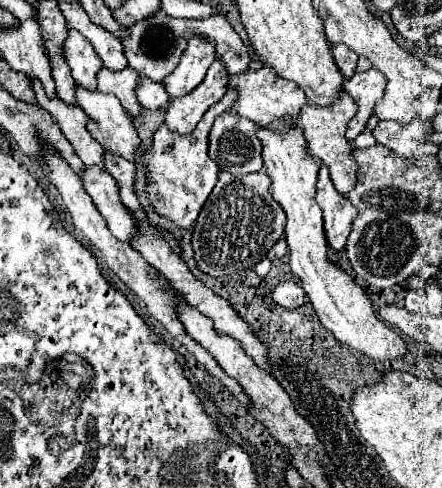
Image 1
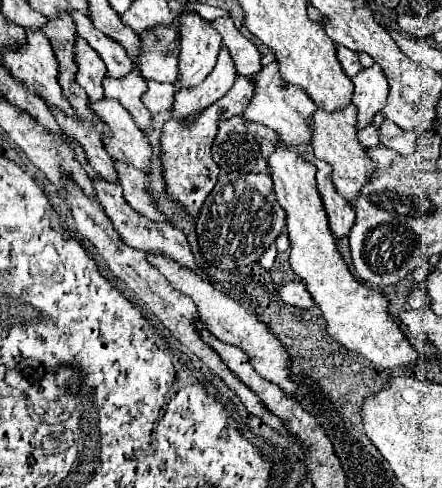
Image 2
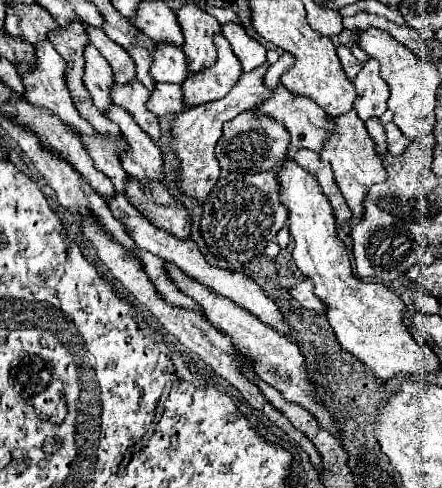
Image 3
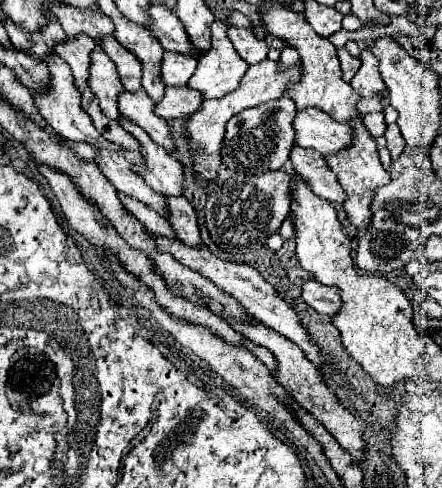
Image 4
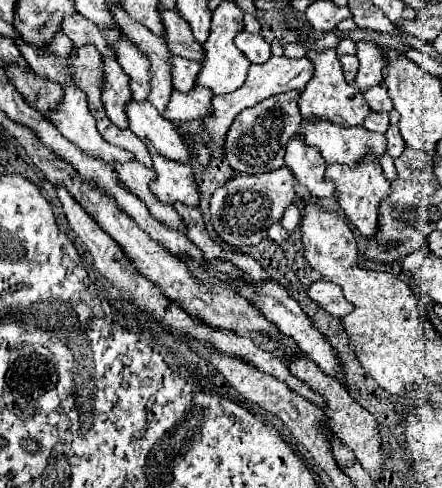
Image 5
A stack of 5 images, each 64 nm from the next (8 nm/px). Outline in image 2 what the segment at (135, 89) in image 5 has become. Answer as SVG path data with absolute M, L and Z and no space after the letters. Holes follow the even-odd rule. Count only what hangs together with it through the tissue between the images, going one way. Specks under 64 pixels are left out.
M72 12L70 14L74 24L76 24L76 32L98 52L98 56L104 60L106 64L106 70L108 70L108 76L114 76L114 78L122 78L126 76L128 72L134 70L134 64L132 60L128 58L126 50L122 44L118 44L116 40L104 36L100 30L96 30L92 26L92 20L88 16L84 16L82 12Z

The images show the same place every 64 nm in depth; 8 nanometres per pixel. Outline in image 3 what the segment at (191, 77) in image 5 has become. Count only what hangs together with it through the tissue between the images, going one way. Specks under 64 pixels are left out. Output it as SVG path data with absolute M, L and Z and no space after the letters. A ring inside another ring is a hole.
M156 44L150 76L154 82L182 84L188 78L182 48L178 48L176 44Z

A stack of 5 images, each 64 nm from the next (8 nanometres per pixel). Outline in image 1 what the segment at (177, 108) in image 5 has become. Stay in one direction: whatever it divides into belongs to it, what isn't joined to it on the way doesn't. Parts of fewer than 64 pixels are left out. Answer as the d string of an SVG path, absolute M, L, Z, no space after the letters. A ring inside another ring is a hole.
M146 76L140 78L140 84L136 86L136 98L142 106L150 110L158 110L168 104L168 94L162 84L156 84L154 80L148 80Z

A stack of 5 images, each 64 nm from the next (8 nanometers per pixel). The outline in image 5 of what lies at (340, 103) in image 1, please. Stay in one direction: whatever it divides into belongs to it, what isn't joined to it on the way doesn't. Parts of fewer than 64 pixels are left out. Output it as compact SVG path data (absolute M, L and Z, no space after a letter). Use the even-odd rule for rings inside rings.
M364 160L364 164L356 164L356 168L348 168L346 164L328 164L326 176L336 182L338 204L346 220L366 238L374 236L378 230L378 204L390 194L390 180L384 176L382 166L376 160Z

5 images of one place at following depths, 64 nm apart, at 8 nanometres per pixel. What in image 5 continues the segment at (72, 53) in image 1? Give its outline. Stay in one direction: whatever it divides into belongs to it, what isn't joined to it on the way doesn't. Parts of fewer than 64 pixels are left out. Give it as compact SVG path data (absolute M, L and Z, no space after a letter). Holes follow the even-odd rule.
M102 58L104 68L104 82L102 82L102 104L108 118L118 128L128 128L126 118L126 102L132 98L132 90L128 88L128 76L120 70L116 60Z

